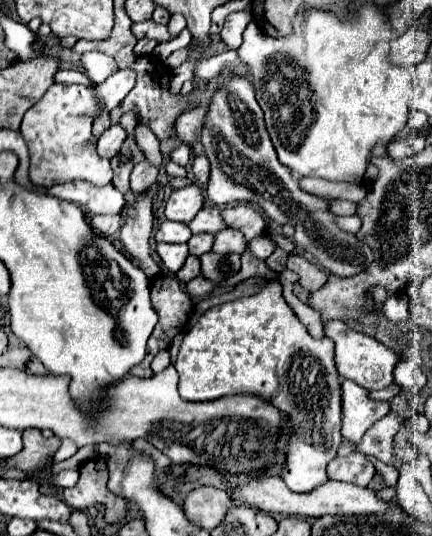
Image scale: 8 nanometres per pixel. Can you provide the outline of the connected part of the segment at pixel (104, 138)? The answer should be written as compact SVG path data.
M111 125L111 127L99 137L99 147L97 147L99 155L101 155L101 157L107 157L107 159L115 157L115 155L119 153L121 143L125 141L125 137L127 137L127 131L125 131L121 125Z

